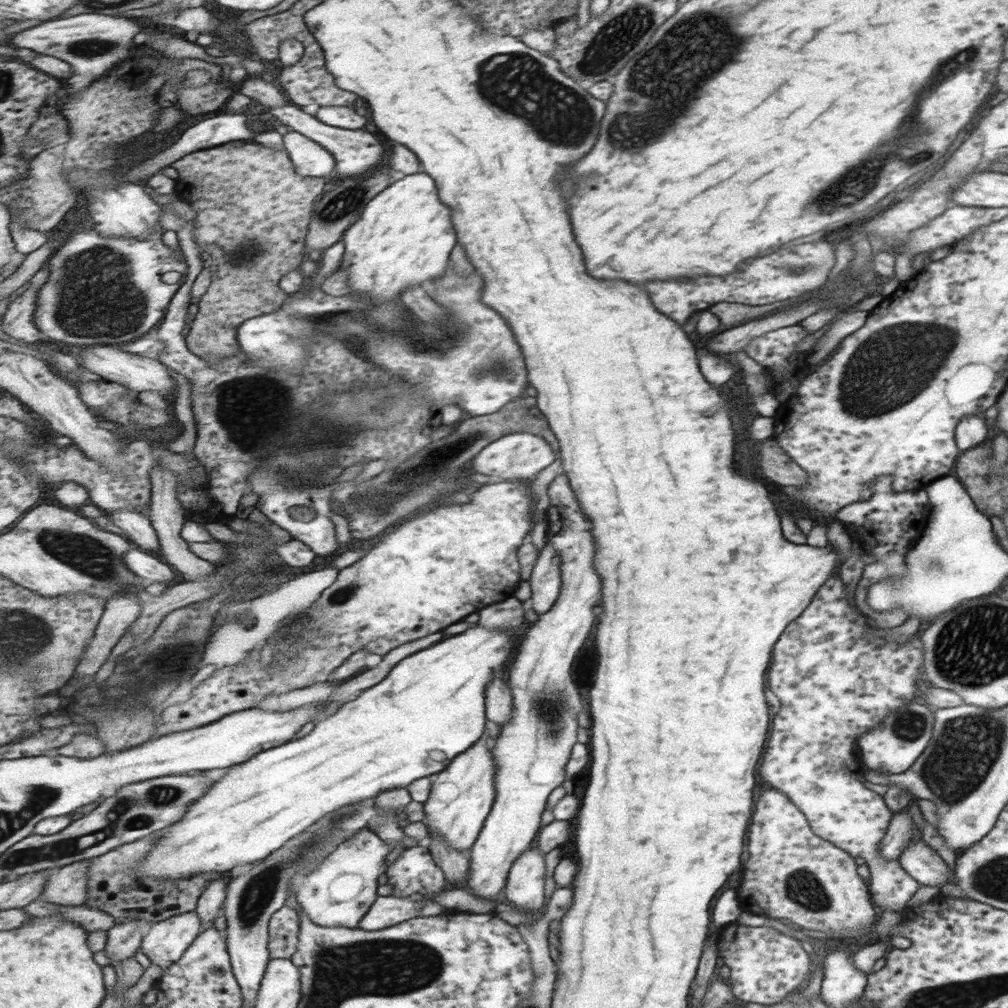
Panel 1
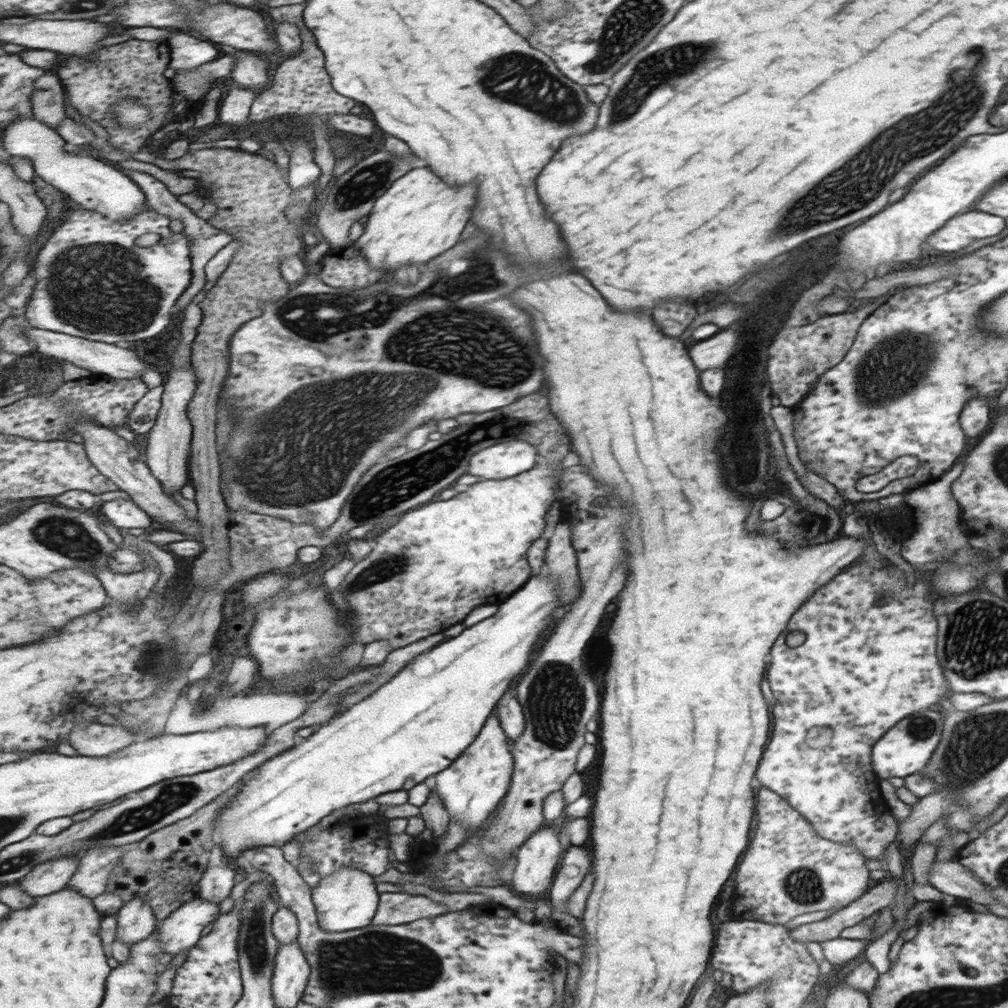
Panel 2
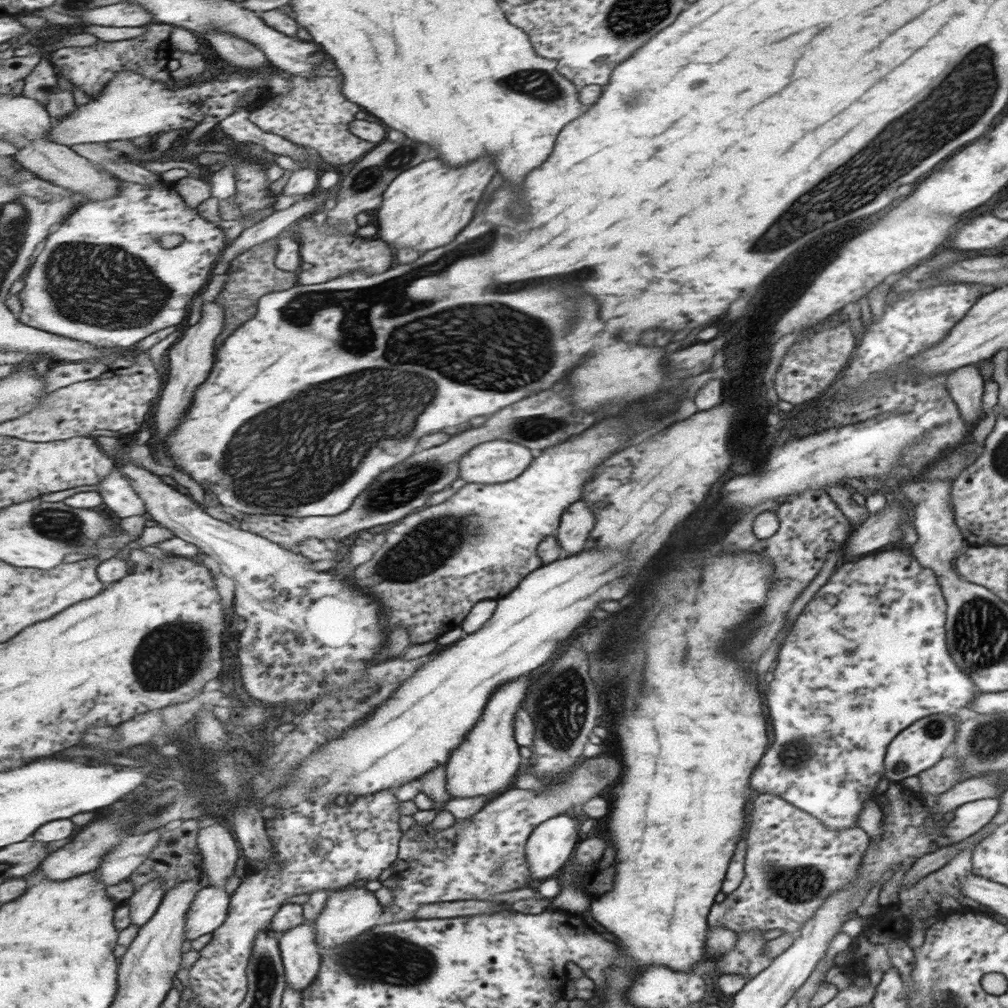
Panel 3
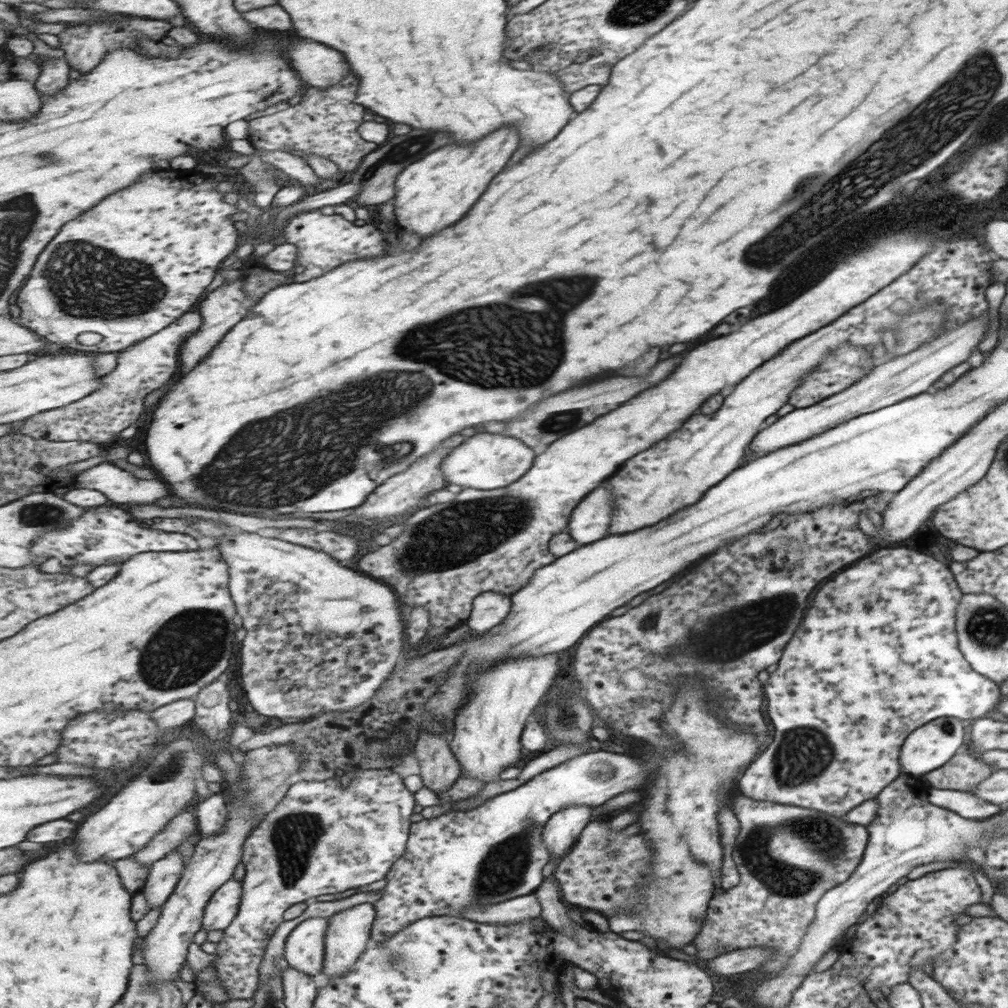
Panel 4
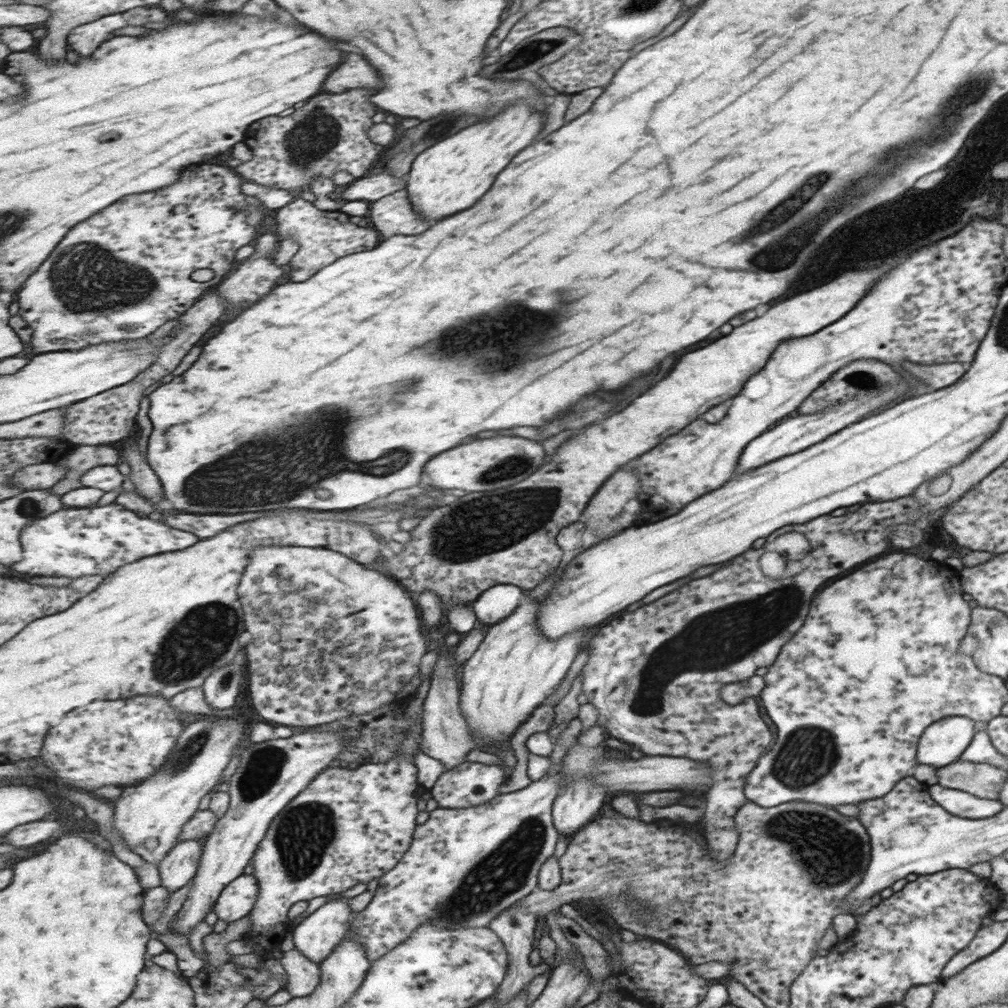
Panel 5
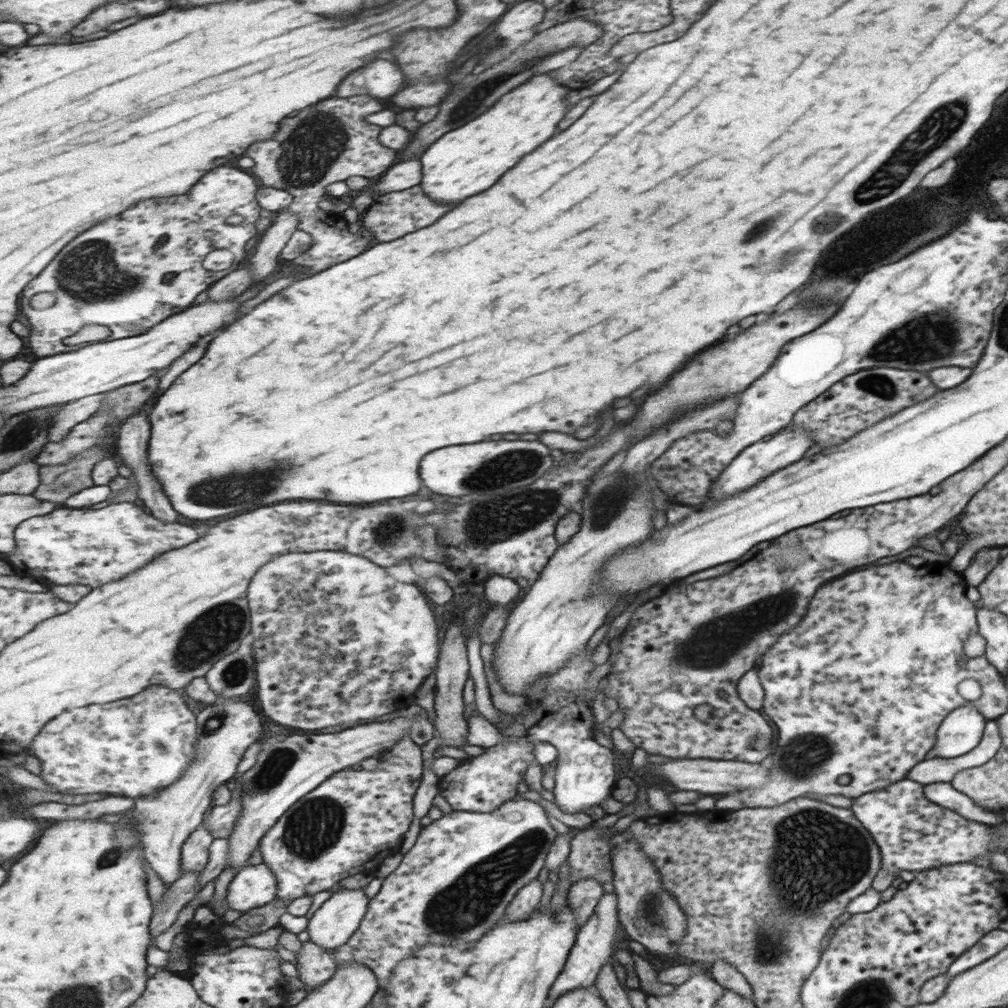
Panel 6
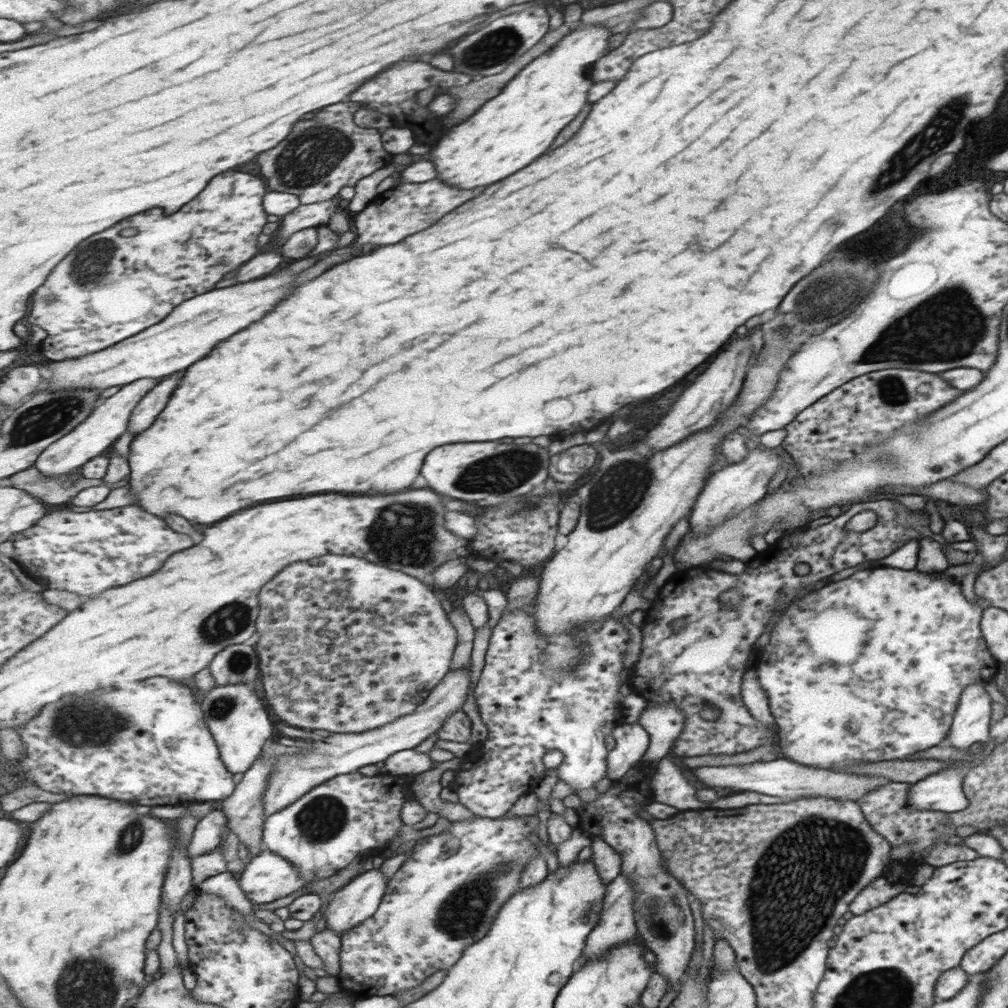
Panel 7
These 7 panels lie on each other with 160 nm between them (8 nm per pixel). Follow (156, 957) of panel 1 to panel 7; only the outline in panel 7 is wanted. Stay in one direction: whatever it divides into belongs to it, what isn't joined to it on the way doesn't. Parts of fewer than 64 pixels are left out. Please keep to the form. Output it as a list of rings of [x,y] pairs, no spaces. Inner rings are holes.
[[[267,848],[251,859],[239,880],[253,904],[275,902],[309,883],[288,858]]]

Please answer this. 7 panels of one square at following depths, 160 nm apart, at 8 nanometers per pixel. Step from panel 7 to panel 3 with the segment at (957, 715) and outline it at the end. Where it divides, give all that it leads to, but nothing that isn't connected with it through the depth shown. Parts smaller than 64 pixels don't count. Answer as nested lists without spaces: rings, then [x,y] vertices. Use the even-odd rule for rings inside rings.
[[[933,714],[927,718],[919,718],[915,726],[907,726],[907,730],[903,730],[903,734],[899,734],[895,742],[891,742],[891,750],[887,750],[887,781],[897,783],[903,778],[916,776],[923,770],[930,769],[940,761],[945,748],[953,742],[953,736],[956,736],[955,722],[950,715]]]

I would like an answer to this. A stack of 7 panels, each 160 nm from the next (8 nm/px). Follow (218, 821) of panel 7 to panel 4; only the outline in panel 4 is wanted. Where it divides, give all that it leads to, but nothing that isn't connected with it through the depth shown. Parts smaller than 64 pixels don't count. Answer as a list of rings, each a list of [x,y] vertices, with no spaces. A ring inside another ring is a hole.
[[[179,849],[169,852],[165,858],[151,865],[149,878],[142,893],[147,896],[151,910],[163,907],[182,879],[186,860]]]

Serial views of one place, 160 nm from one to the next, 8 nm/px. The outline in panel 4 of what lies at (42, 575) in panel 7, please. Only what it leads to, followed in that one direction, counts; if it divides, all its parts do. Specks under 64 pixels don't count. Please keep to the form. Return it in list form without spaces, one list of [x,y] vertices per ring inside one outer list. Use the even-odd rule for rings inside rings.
[[[117,505],[101,506],[85,512],[73,526],[65,525],[61,530],[53,530],[47,536],[39,538],[37,546],[33,548],[41,558],[55,557],[61,560],[61,566],[77,566],[77,564],[92,564],[95,567],[107,564],[123,564],[123,562],[107,562],[107,556],[117,554],[115,558],[131,558],[141,552],[153,552],[153,550],[171,550],[171,552],[183,552],[183,550],[199,549],[199,542],[189,536],[177,532],[163,532],[163,530],[151,529],[143,522],[137,520],[130,511],[125,512]],[[101,544],[101,546],[97,546]],[[103,544],[131,544],[131,546],[103,546]],[[117,550],[117,552],[115,552]]]

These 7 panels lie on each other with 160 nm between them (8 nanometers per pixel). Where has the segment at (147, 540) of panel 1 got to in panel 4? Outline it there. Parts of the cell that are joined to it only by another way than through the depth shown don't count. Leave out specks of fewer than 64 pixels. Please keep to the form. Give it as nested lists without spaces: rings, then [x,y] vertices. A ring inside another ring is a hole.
[[[93,462],[91,470],[85,470],[79,480],[78,488],[95,488],[107,495],[118,505],[150,505],[171,493],[170,485],[160,479],[137,479],[131,472],[123,470],[112,462]]]

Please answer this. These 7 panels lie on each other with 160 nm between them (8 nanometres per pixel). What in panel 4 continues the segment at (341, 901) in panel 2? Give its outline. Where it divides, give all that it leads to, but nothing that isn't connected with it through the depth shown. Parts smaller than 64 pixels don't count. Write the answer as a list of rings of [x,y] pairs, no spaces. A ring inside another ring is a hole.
[[[361,904],[341,911],[329,918],[330,929],[326,936],[326,964],[322,973],[327,977],[345,976],[359,963],[372,938],[372,929],[378,918],[375,904]]]

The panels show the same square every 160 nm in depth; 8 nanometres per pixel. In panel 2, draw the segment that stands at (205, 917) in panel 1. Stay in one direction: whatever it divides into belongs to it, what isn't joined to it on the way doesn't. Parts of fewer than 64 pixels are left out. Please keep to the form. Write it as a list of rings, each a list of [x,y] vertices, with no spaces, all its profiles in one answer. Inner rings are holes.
[[[225,858],[219,865],[208,866],[200,882],[200,898],[215,904],[223,902],[235,888],[236,871],[231,860]]]

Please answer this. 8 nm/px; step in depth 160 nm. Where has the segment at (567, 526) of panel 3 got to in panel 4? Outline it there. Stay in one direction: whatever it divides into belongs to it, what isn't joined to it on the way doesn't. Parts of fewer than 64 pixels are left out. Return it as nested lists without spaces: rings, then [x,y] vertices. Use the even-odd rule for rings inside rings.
[[[607,488],[595,490],[595,494],[589,494],[583,502],[575,508],[569,522],[571,534],[575,542],[591,544],[607,534],[609,520],[611,520],[611,504],[613,496]]]

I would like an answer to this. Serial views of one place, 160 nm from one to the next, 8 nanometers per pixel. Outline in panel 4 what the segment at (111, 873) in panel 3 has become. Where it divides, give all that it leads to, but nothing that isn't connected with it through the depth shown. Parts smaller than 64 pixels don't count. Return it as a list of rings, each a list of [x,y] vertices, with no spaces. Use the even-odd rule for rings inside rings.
[[[184,811],[175,817],[166,830],[159,833],[143,850],[131,857],[135,857],[139,862],[149,867],[181,846],[198,830],[198,816],[195,816],[193,812]]]

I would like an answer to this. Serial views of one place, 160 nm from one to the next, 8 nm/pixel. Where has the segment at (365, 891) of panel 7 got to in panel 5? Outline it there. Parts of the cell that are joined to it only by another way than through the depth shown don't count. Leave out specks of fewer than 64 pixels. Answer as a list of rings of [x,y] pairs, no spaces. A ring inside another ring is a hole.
[[[333,900],[324,904],[305,920],[292,928],[296,949],[301,950],[303,956],[307,956],[311,962],[322,964],[342,945],[346,934],[352,929],[354,914],[355,912],[351,910],[349,902]]]

